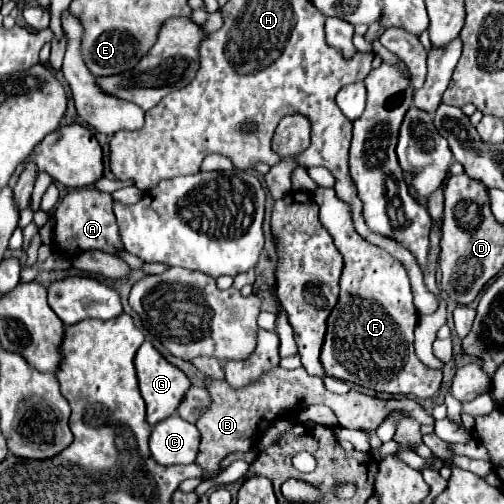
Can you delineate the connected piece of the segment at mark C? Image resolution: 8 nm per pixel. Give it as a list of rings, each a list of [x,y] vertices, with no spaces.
[[[173,414],[153,426],[149,448],[155,462],[163,466],[191,464],[199,450],[199,430],[195,424],[179,418],[179,414]]]

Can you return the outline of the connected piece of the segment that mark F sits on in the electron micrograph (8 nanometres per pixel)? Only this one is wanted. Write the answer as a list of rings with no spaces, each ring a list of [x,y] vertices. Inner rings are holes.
[[[317,188],[313,194],[315,202],[319,204],[319,218],[323,226],[331,232],[337,250],[343,256],[343,270],[341,270],[341,282],[339,282],[339,300],[335,308],[331,310],[327,318],[327,334],[321,350],[321,364],[323,370],[329,376],[335,376],[339,380],[355,382],[363,388],[371,388],[377,392],[389,392],[389,394],[405,394],[405,396],[417,396],[417,398],[431,398],[441,384],[441,370],[427,368],[415,354],[413,348],[413,330],[417,326],[417,310],[413,306],[411,296],[411,284],[407,270],[401,262],[391,258],[385,250],[365,242],[353,228],[351,222],[351,208],[343,200],[335,196],[333,188]]]

